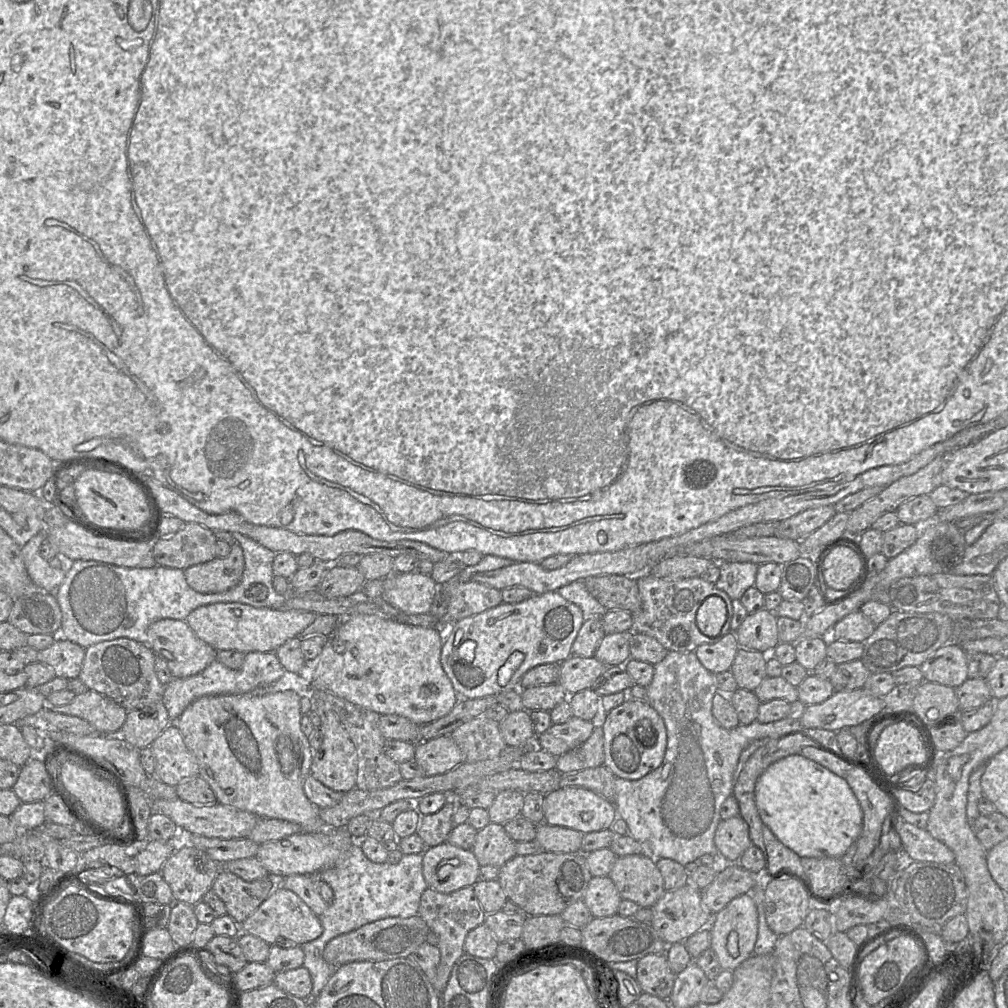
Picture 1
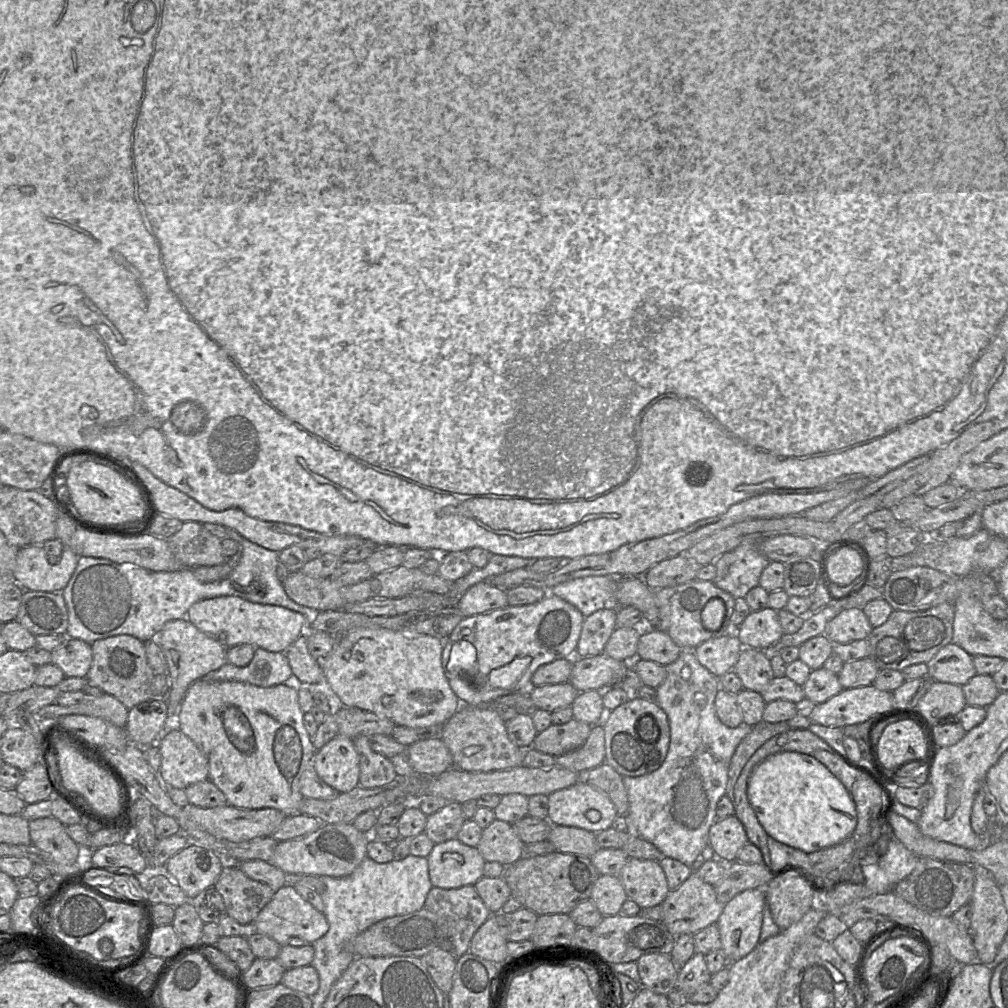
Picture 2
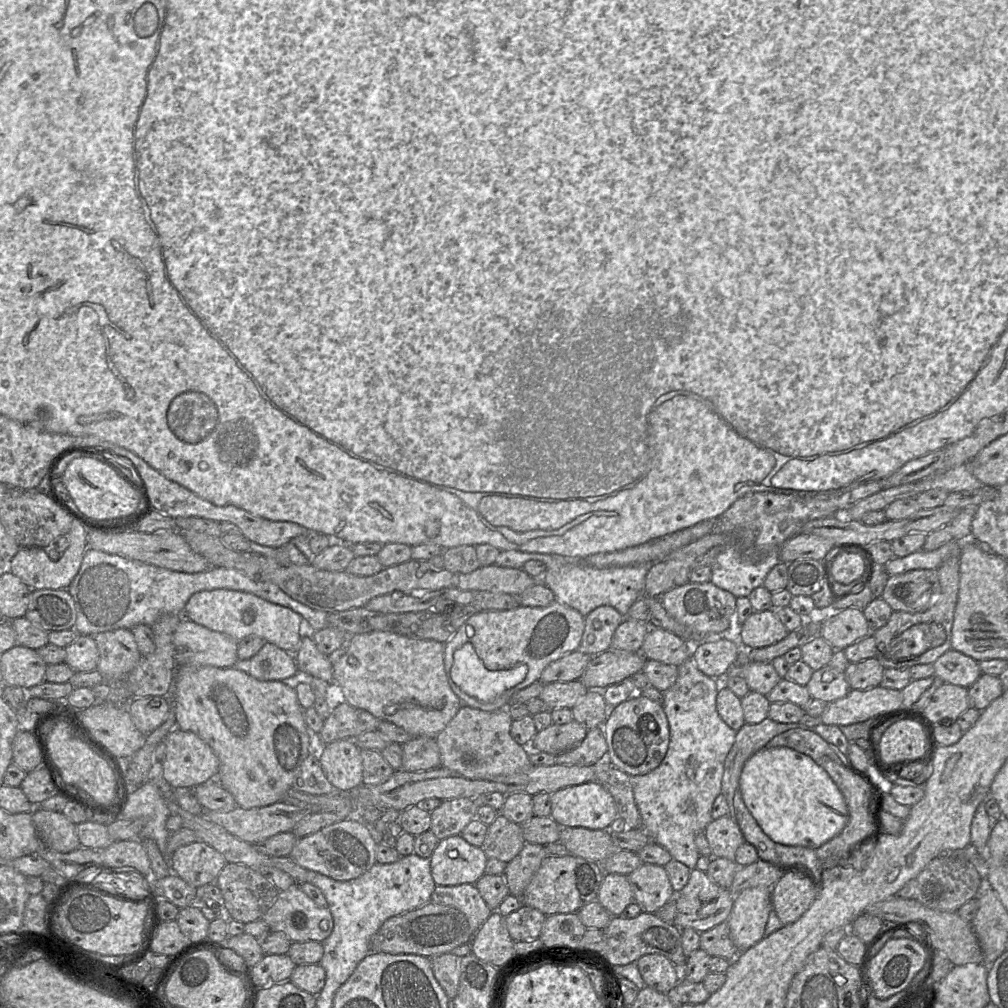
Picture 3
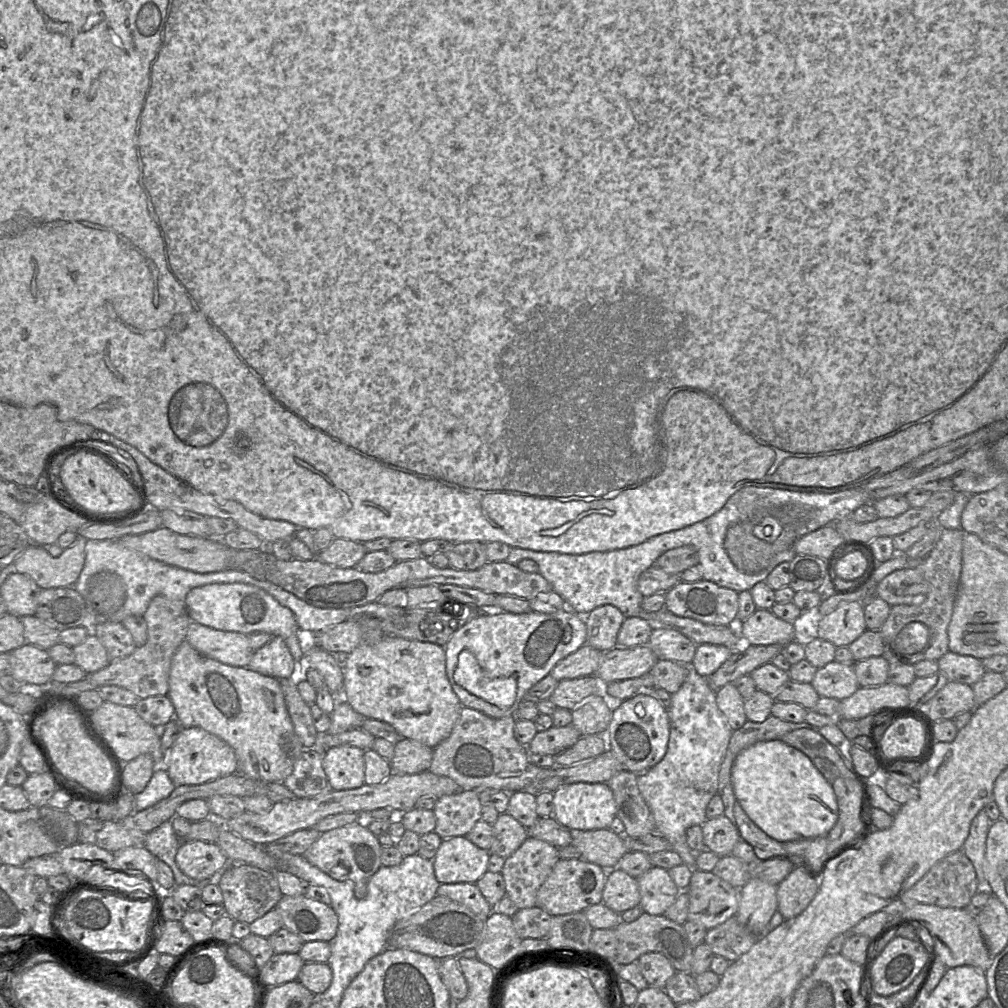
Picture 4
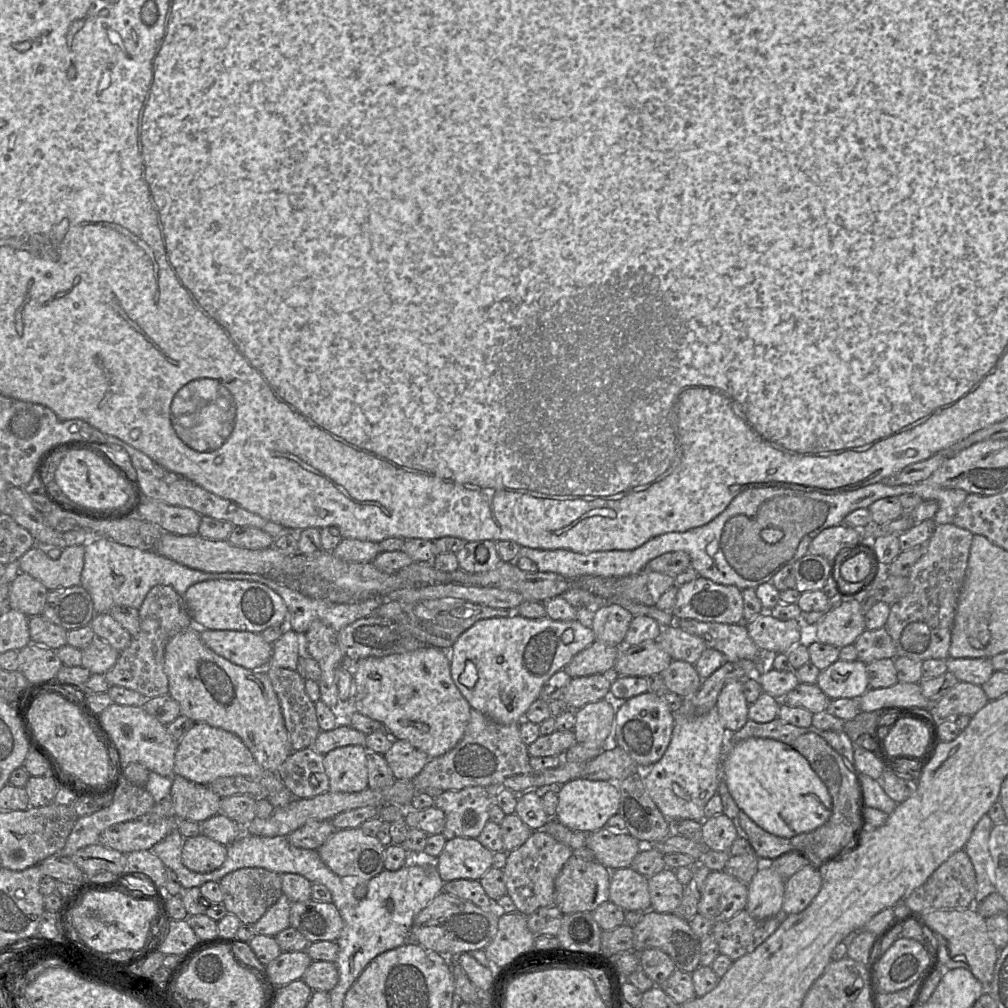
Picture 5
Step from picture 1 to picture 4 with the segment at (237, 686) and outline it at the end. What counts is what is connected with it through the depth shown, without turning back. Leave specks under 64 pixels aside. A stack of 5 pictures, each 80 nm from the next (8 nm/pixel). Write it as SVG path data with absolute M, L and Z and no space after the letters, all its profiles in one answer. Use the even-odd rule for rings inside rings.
M278 636L254 652L248 668L276 679L296 679L299 670L285 641Z

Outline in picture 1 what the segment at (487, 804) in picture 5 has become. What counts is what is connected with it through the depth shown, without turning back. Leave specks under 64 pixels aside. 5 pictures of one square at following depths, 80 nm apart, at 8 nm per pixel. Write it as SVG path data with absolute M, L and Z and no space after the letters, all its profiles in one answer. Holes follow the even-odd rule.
M449 799L438 812L421 816L416 834L422 839L426 847L447 842L447 838L454 827L453 815L456 806L456 801Z

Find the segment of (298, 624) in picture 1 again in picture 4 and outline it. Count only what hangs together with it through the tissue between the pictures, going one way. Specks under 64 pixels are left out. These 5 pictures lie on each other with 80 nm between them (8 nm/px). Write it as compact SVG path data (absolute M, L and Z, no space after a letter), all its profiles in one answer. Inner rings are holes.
M244 583L207 584L191 589L185 598L185 606L193 622L216 630L239 632L245 635L264 632L273 637L281 637L296 665L299 669L303 669L304 653L297 638L299 627L293 612L261 588Z

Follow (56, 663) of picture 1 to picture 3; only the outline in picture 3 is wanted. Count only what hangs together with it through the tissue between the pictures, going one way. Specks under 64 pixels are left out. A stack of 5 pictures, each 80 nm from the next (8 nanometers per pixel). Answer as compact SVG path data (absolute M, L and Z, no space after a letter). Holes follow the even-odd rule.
M80 635L73 643L65 647L65 662L75 672L96 670L99 651L93 636Z

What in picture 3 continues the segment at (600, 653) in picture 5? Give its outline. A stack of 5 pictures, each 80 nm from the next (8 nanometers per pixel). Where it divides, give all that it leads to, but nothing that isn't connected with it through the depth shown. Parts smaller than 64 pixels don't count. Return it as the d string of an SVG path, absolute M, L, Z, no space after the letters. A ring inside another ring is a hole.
M576 650L549 664L538 681L545 685L578 680L585 672L590 660L591 656Z

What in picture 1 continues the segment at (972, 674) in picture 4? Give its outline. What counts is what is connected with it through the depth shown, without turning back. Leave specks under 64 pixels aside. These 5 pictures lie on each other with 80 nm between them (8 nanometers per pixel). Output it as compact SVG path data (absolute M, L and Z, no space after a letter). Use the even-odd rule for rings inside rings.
M954 642L939 648L920 667L924 681L957 688L968 679L967 654Z

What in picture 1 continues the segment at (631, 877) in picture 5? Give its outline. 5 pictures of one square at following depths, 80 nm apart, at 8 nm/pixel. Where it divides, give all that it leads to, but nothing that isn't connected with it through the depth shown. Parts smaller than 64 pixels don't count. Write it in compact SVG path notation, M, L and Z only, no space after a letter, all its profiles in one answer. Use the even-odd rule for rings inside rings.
M609 876L592 877L582 899L595 918L618 913L622 898Z

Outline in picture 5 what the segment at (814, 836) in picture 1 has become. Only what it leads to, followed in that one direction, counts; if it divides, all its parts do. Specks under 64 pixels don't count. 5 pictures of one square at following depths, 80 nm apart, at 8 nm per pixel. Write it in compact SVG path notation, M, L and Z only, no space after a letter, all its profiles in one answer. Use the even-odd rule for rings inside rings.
M752 737L731 746L726 740L722 768L735 803L760 828L792 838L815 830L831 815L831 795L808 760L792 746L770 738Z

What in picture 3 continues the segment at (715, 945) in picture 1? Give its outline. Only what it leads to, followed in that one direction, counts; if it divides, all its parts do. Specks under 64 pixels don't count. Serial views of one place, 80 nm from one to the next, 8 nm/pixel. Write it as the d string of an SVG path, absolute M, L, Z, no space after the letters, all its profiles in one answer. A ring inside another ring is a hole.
M753 887L735 894L727 918L730 937L738 951L744 951L764 937L770 911L771 888Z

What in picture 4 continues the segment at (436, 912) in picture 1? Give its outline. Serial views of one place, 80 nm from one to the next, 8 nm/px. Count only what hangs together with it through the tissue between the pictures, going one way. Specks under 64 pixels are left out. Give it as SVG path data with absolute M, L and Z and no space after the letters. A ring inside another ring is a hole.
M475 883L440 884L437 895L463 904L479 916L489 916L493 911L493 907L487 902Z

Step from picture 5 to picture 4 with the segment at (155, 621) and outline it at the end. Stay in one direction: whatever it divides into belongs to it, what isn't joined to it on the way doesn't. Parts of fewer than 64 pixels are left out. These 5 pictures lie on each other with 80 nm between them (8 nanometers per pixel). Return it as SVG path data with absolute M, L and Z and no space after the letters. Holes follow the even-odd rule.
M157 595L151 600L143 618L147 623L146 643L136 647L131 655L111 661L99 671L88 673L84 679L88 679L96 687L112 685L122 687L133 692L140 699L168 695L171 660L185 640L192 620L186 609L185 600L171 600L162 595Z

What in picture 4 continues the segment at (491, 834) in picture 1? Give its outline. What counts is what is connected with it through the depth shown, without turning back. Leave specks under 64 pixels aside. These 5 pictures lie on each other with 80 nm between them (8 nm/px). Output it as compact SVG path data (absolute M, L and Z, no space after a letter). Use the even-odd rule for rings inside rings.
M507 813L498 816L493 827L493 843L490 854L506 859L514 853L528 837L527 828Z

